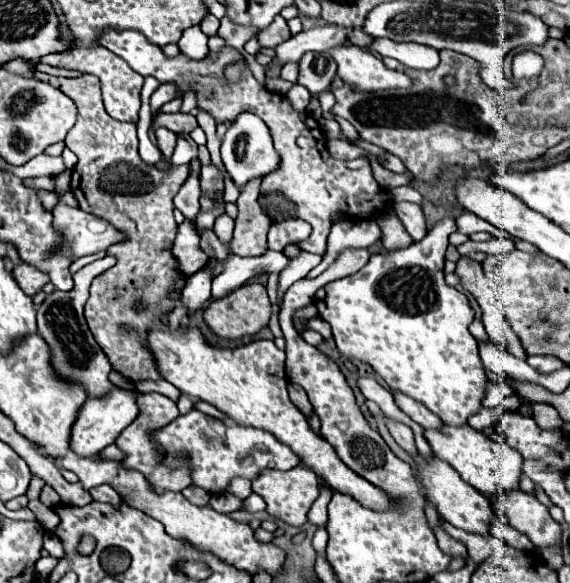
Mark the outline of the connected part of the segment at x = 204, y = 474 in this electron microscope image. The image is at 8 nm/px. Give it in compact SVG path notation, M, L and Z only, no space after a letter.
M190 409L186 415L178 415L168 425L152 429L150 441L156 449L164 451L160 455L162 465L170 469L186 467L190 471L192 483L206 489L212 495L226 493L232 479L236 477L252 481L266 469L286 471L300 463L300 459L290 451L290 447L274 439L274 435L252 427L238 427L234 423L230 427L228 423L204 415L198 409Z

